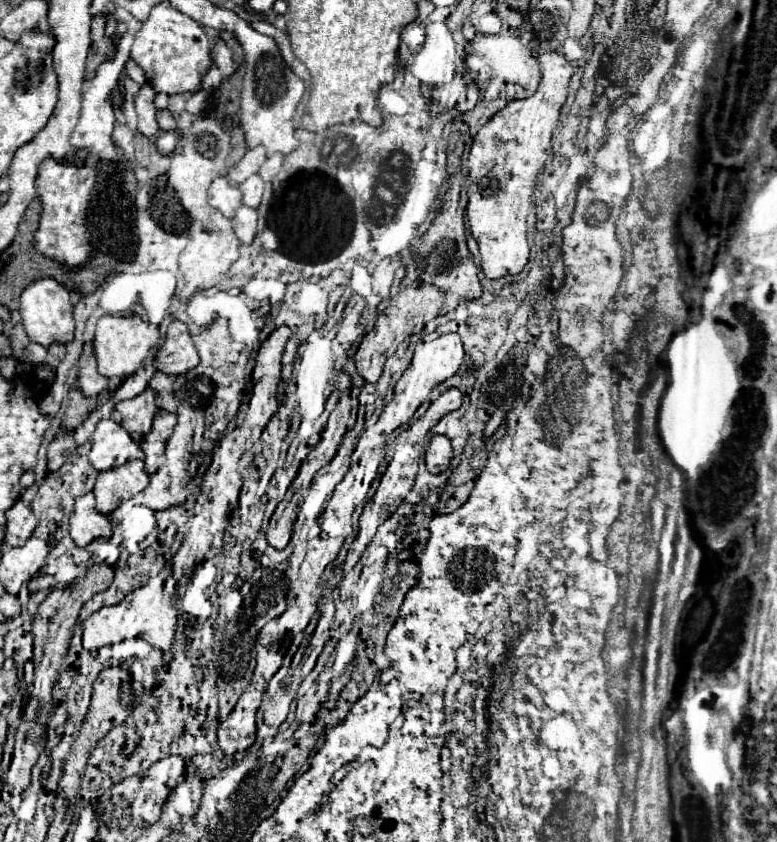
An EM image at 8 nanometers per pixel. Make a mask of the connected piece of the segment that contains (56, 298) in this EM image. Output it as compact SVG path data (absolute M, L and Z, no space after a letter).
M51 277L37 279L25 287L25 291L21 293L19 313L21 313L21 323L27 331L27 337L43 347L49 347L53 341L67 343L73 339L75 321L73 321L71 293L59 281L53 281Z

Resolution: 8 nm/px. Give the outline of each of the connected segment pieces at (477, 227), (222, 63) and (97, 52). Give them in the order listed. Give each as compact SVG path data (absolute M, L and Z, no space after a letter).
M561 53L539 55L541 83L535 95L515 99L495 113L475 135L469 155L469 205L471 235L481 251L481 269L487 279L521 273L529 261L527 213L533 207L537 175L551 155L551 135L567 99L573 65Z
M217 37L215 47L213 47L213 61L215 65L221 69L223 77L229 77L235 67L233 67L233 59L231 59L231 49L225 45L225 41L221 37Z
M97 13L91 23L91 47L85 65L85 79L93 79L93 73L97 73L97 67L105 57L109 57L109 53L113 53L113 37L105 37L105 15Z

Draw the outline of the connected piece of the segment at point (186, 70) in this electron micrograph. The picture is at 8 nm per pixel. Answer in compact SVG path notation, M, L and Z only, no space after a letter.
M163 1L153 7L147 21L131 47L131 59L145 71L147 83L157 89L157 93L183 95L197 93L201 87L203 75L211 67L211 45L203 27L181 11L173 9L169 1Z

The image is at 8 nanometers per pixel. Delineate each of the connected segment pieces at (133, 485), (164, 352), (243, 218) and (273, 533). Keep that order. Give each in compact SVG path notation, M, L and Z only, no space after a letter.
M135 459L121 467L101 471L95 483L95 499L97 509L105 515L115 511L123 501L135 497L149 485L149 477L143 469L143 461Z
M171 321L167 339L155 357L155 367L167 375L181 375L197 367L199 355L191 341L191 333L183 321Z
M241 205L231 221L233 221L233 227L235 227L239 241L251 243L255 233L257 233L257 211L249 209L247 205Z
M293 495L293 499L291 499L289 505L287 505L287 509L285 509L283 515L279 517L277 525L267 531L267 541L269 541L269 545L273 545L275 549L285 549L287 543L289 543L289 539L291 539L293 523L295 523L295 519L297 519L299 497L301 497L301 495Z

